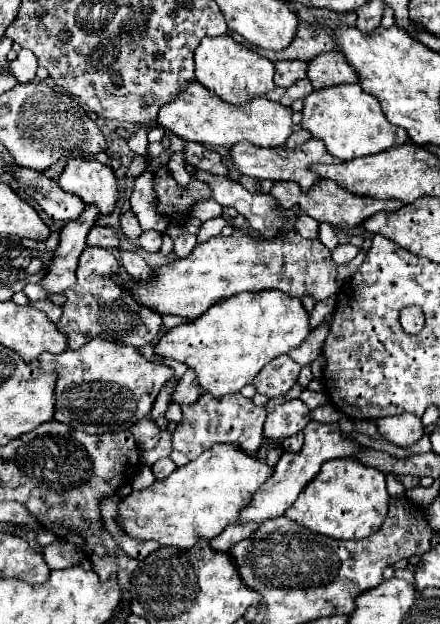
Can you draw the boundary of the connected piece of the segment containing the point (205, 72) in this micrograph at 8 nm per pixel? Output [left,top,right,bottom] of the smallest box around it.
[194,35,276,103]

